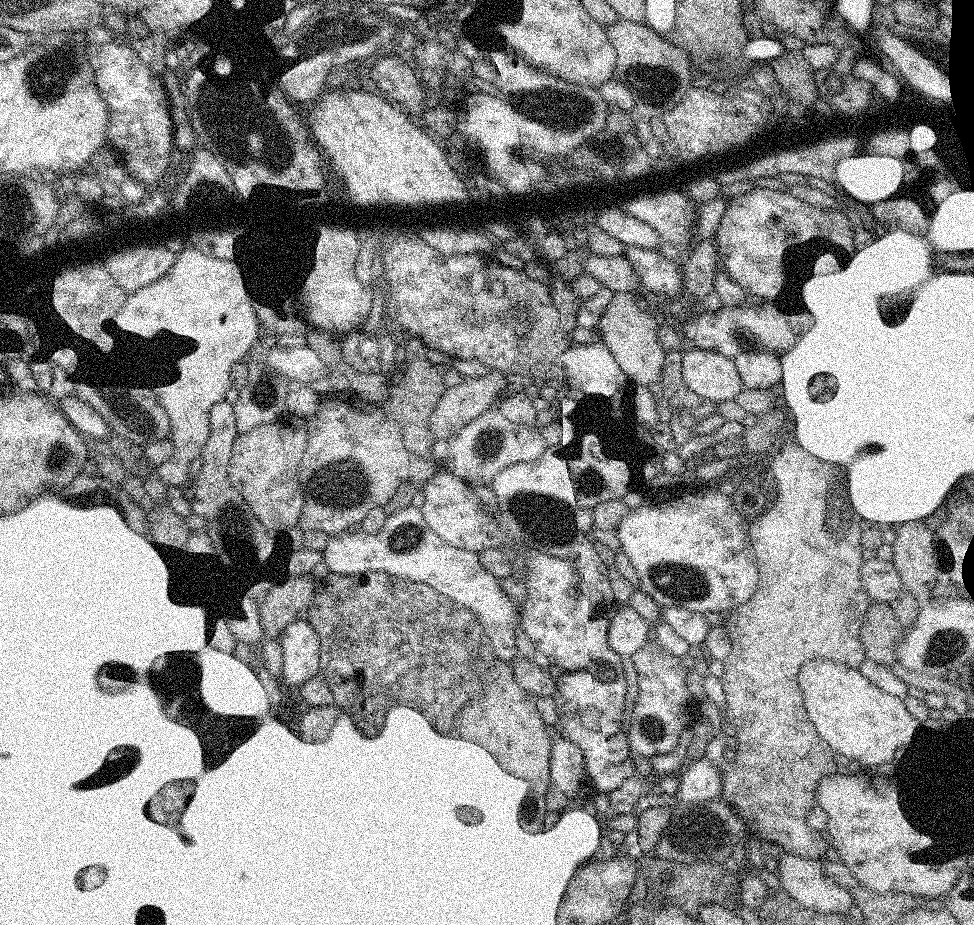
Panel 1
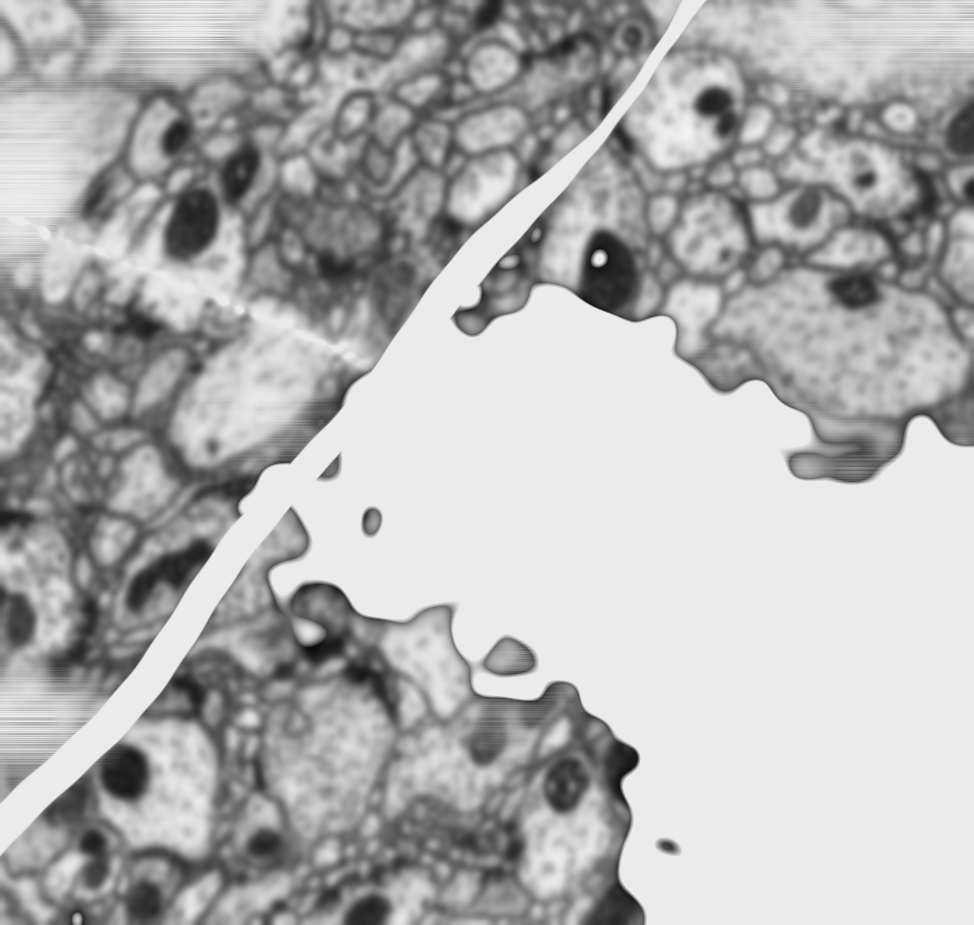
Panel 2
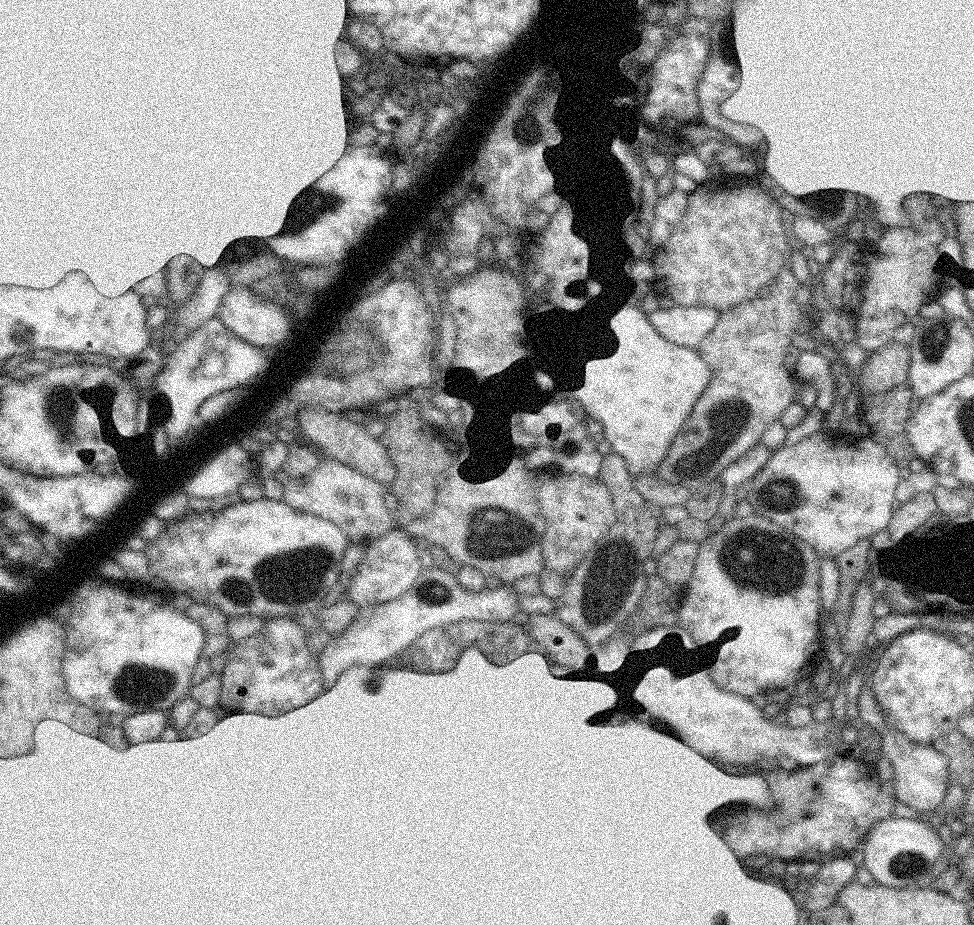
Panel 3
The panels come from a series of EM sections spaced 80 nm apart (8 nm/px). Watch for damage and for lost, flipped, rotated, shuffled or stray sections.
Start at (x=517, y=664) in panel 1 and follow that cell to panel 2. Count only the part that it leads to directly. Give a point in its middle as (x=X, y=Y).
(x=769, y=260)

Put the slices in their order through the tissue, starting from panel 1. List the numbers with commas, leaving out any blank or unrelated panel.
1, 3, 2

